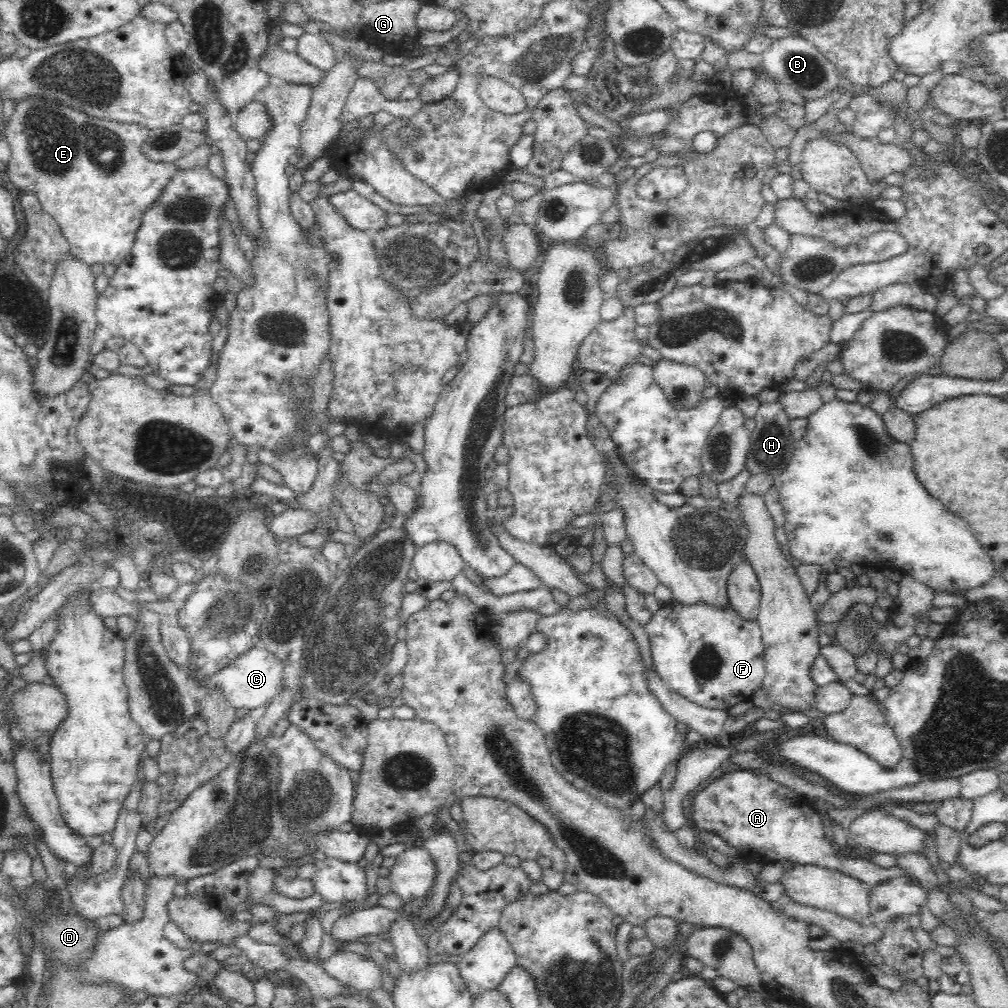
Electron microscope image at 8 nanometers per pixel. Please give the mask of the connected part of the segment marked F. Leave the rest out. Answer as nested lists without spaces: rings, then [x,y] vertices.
[[[673,598],[667,603],[664,603],[657,612],[654,612],[652,619],[643,627],[649,636],[651,655],[654,660],[655,670],[660,675],[662,682],[667,687],[670,687],[672,692],[682,695],[690,702],[698,706],[716,709],[727,710],[731,709],[736,704],[745,703],[752,700],[752,695],[755,690],[761,686],[761,682],[765,677],[765,646],[763,645],[763,638],[759,623],[755,621],[746,621],[735,613],[734,608],[730,609],[716,609],[711,605],[681,605]]]

